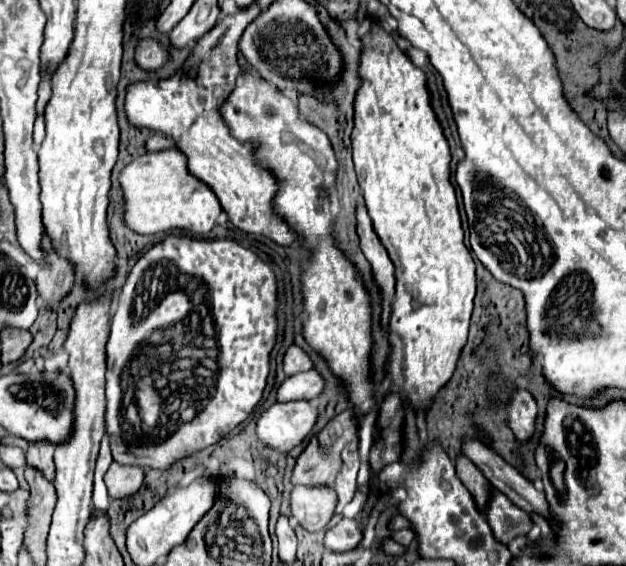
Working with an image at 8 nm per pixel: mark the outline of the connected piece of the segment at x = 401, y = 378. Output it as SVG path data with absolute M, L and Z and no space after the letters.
M369 19L369 31L361 37L363 51L359 61L359 85L353 103L353 163L359 185L365 195L369 217L375 233L389 251L395 265L397 297L389 321L391 359L389 373L393 383L379 409L381 441L371 447L371 469L377 475L381 465L393 463L401 457L399 427L403 423L403 407L399 397L407 397L415 409L419 403L429 405L437 391L451 379L457 357L467 341L467 329L475 297L475 261L463 243L463 229L457 211L457 195L451 185L451 149L431 107L431 91L427 77L417 69L409 55L397 45L395 37L387 33L379 19Z

